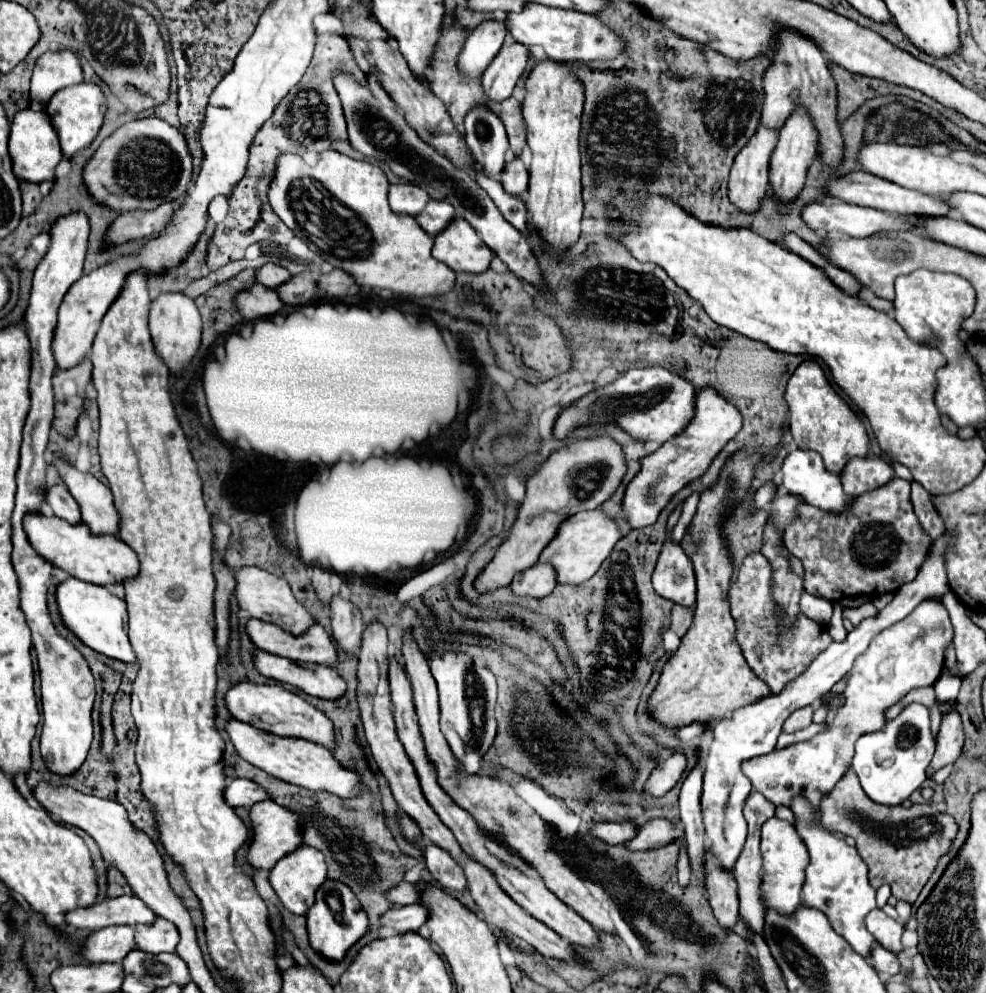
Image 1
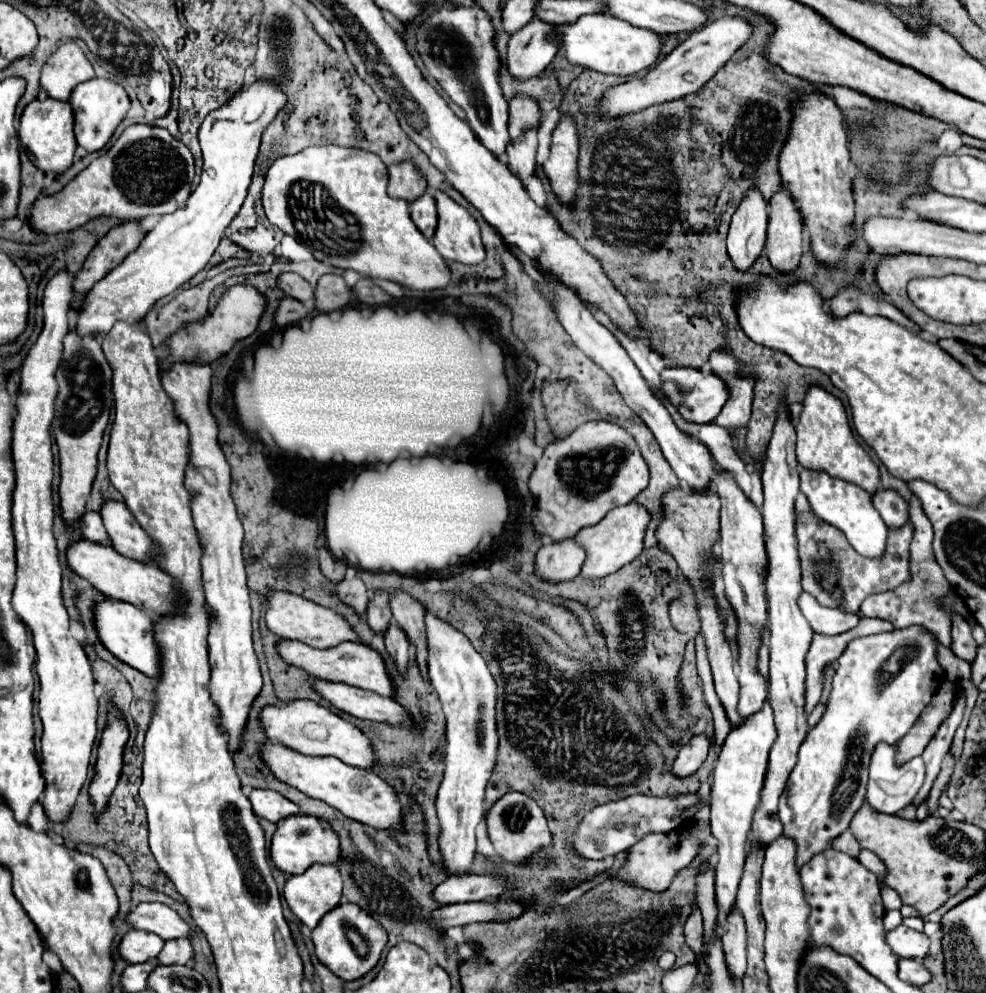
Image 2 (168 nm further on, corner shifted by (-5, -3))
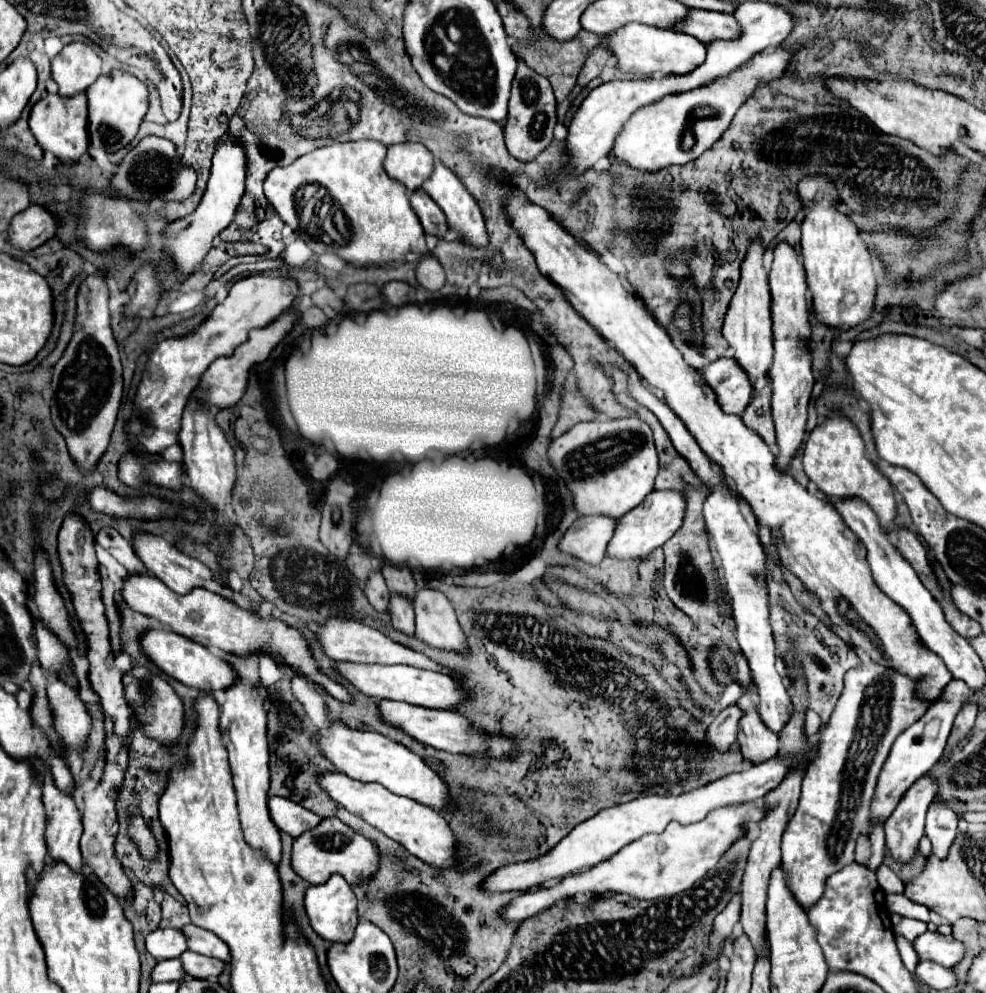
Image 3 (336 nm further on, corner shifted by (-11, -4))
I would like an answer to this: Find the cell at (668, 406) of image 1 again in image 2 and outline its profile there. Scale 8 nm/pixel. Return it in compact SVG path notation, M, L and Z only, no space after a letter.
M665 368L661 372L661 380L663 380L661 386L651 388L653 394L661 402L671 402L675 406L675 410L687 422L695 422L695 424L711 422L721 412L721 408L729 396L725 384L715 374L705 374L703 370L695 370L695 368L671 368L671 370Z

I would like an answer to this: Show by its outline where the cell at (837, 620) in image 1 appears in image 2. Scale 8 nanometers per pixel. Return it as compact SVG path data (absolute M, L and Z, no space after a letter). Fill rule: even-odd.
M909 626L909 628L897 628L891 632L855 638L847 644L843 654L839 656L837 672L833 676L831 696L827 702L827 712L823 714L821 722L807 732L797 754L797 764L789 774L785 790L781 792L779 818L783 824L783 834L797 842L797 866L809 862L809 858L815 856L817 852L831 848L831 840L849 828L853 814L865 800L867 768L875 744L881 740L889 744L901 740L901 736L905 736L905 732L909 732L909 728L915 724L917 716L921 714L921 708L929 704L933 692L941 686L941 682L945 682L945 670L937 660L937 648L939 648L939 640L937 636L933 636L933 632L921 626ZM855 738L857 738L857 750L855 750L855 774L853 774L851 770L847 770L847 766L851 760L851 746Z

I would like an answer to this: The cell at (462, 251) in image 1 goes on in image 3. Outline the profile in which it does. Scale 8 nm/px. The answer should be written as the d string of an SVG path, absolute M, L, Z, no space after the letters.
M435 163L435 169L431 173L431 177L423 183L423 189L431 195L431 199L437 201L437 205L443 209L443 213L447 215L447 223L449 227L467 243L475 245L475 247L485 247L487 245L487 231L485 231L485 223L483 223L483 215L479 209L477 199L465 189L465 185L459 181L459 177L447 169L443 163Z

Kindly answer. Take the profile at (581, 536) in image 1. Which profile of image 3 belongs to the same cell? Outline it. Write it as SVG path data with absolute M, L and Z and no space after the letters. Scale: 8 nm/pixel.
M653 489L641 505L637 505L635 509L631 509L627 515L623 515L619 519L619 525L615 529L615 537L611 539L609 547L607 547L607 555L611 557L619 557L619 559L643 559L647 557L653 549L661 547L667 539L671 539L671 535L675 535L675 531L683 525L683 517L685 517L685 495L681 491L657 491Z

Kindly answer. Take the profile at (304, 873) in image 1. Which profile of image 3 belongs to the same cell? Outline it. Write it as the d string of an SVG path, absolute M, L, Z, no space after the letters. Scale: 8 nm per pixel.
M333 875L327 883L323 885L311 885L305 893L305 909L307 915L311 919L311 927L327 941L331 943L347 943L351 941L355 927L359 923L357 917L357 899L355 893L351 889L351 885L347 885L347 881L341 875Z

